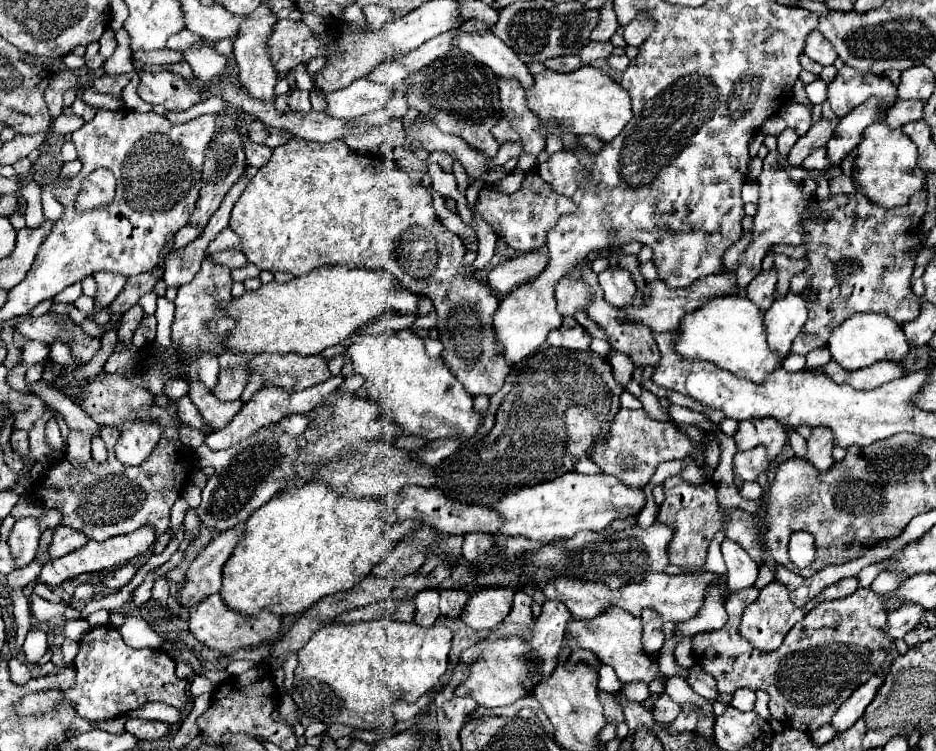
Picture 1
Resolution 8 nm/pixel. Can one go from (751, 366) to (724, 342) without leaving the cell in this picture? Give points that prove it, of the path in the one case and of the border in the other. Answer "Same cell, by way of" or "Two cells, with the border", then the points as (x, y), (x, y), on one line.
Same cell, by way of (738, 355)

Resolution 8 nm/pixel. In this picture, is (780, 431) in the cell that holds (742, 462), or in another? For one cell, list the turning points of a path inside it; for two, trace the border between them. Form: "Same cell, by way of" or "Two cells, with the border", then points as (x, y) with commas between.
Two cells, with the border (738, 452), (748, 451), (749, 449), (754, 449), (758, 446), (765, 446), (766, 452), (768, 452), (768, 460), (771, 463)

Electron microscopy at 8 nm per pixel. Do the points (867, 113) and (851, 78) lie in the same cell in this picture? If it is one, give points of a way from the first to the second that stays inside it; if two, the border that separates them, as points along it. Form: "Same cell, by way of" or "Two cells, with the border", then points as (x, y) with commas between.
Two cells, with the border (839, 118), (848, 115), (855, 107), (861, 106), (870, 98), (877, 98), (877, 101), (880, 103), (879, 107), (885, 111)

